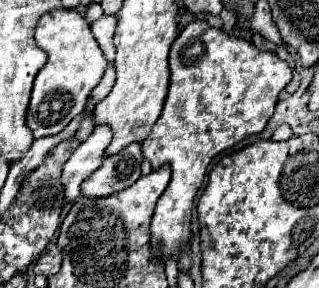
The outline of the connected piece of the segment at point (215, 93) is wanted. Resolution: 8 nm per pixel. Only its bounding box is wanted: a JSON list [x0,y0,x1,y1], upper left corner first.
[141,18,293,260]

